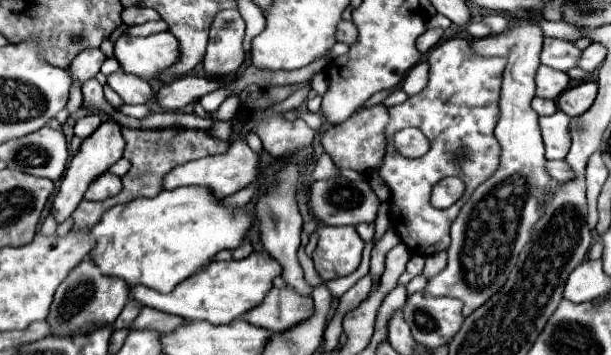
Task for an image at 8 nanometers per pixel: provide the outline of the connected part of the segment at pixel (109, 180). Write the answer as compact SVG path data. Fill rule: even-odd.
M103 173L101 177L97 177L97 179L91 183L91 187L89 187L87 193L85 193L85 199L87 199L87 201L103 201L103 199L107 199L107 197L117 195L121 189L123 189L121 177L117 177L117 175L113 175L113 173Z

